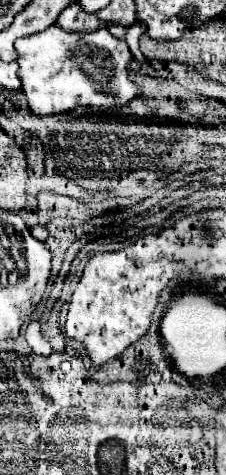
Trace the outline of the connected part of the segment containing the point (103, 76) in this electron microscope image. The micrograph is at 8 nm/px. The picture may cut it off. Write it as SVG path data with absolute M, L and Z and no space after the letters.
M52 24L50 28L30 34L26 38L16 40L16 52L18 52L18 76L22 80L22 90L28 98L28 108L32 114L46 116L46 114L64 114L74 112L76 108L100 108L114 112L122 106L126 106L134 98L142 98L142 90L128 78L128 66L134 60L128 44L112 36L106 28L100 28L96 32L76 34L66 32L60 26Z

